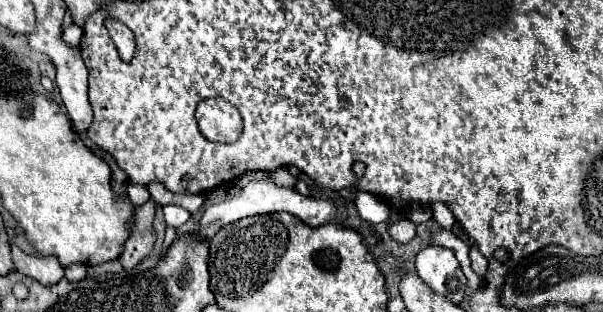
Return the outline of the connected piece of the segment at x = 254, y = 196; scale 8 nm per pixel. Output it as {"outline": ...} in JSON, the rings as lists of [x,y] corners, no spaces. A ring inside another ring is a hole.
{"outline":[[[252,180],[248,182],[246,186],[242,186],[240,194],[230,198],[230,200],[224,200],[222,204],[214,204],[210,208],[204,210],[204,216],[202,216],[202,228],[196,232],[198,236],[206,238],[206,240],[212,240],[212,236],[226,224],[230,222],[236,222],[240,218],[246,218],[246,216],[254,216],[254,214],[270,214],[270,212],[290,212],[294,216],[298,216],[304,224],[308,226],[320,226],[320,224],[326,224],[334,218],[336,214],[336,206],[326,200],[326,198],[312,198],[312,196],[304,196],[300,192],[296,192],[294,188],[282,188],[282,186],[276,186],[274,182],[270,180]]]}

